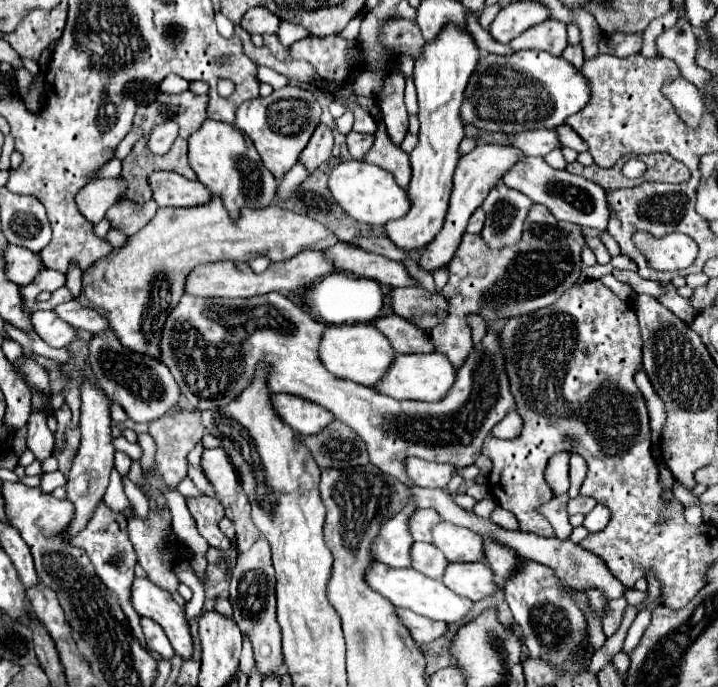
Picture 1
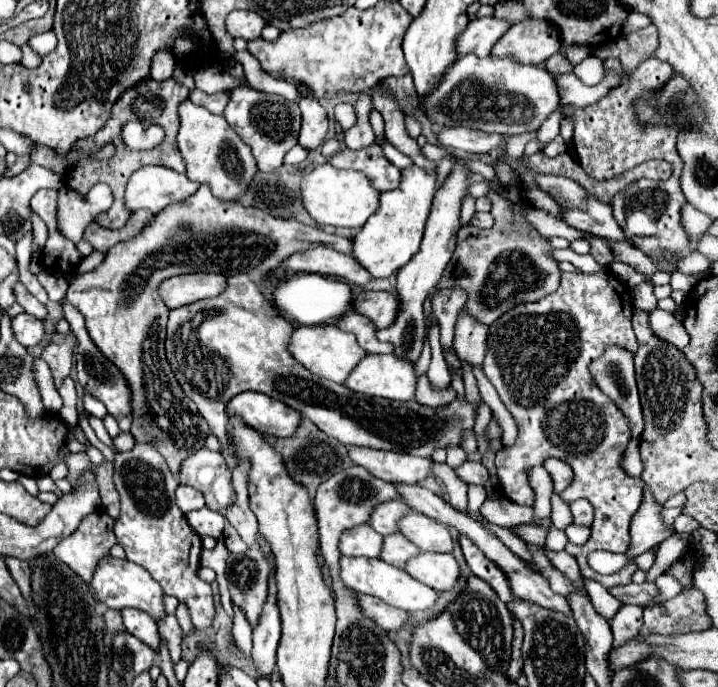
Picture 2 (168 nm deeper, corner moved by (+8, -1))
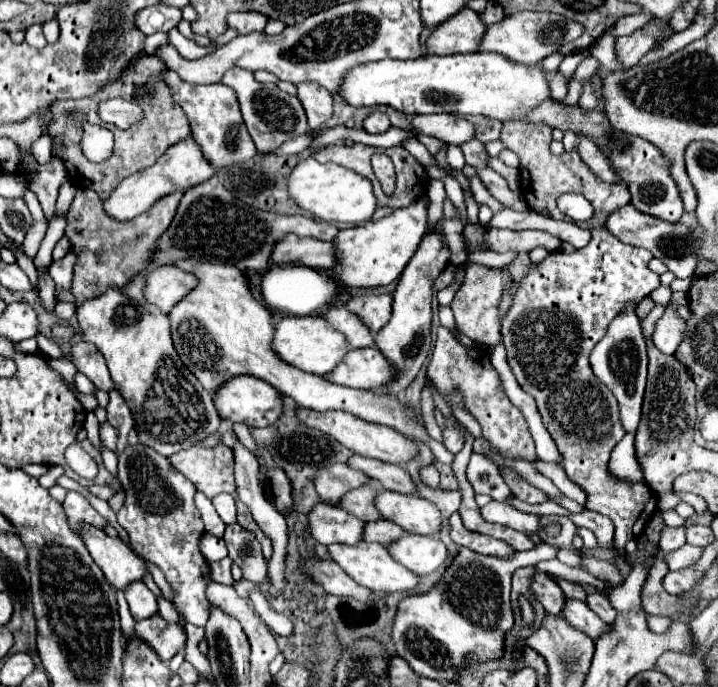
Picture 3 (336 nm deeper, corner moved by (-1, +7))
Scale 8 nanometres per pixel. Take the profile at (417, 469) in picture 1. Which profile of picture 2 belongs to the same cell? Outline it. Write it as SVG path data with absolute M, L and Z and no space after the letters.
M347 446L349 458L369 470L373 476L385 482L403 482L403 484L419 484L431 474L431 462L427 458L417 458L411 454L375 450L363 446Z

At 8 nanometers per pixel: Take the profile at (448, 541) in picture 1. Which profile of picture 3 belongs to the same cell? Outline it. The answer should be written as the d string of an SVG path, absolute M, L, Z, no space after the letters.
M384 490L376 498L376 508L386 520L400 524L410 534L434 536L442 530L442 514L436 504L416 494L398 494Z

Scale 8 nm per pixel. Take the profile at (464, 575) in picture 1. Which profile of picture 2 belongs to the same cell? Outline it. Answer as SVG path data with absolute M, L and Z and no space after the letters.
M419 552L407 560L403 570L437 592L453 588L459 576L459 564L455 562L453 554L439 552Z

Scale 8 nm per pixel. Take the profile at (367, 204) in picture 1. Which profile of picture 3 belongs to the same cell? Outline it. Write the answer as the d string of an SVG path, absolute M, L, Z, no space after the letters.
M312 156L300 162L288 176L290 198L312 216L324 222L348 222L362 224L368 222L376 210L376 196L372 192L370 180L342 168L338 164L320 164Z

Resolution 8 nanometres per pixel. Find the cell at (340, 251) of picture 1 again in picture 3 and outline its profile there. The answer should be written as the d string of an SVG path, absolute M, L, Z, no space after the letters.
M288 234L272 250L276 264L302 264L310 268L332 270L334 268L334 244L314 238L300 238Z

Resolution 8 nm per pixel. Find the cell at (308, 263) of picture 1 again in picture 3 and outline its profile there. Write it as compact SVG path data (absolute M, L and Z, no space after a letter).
M160 266L148 274L144 294L150 304L156 304L162 312L170 312L170 308L174 308L174 304L196 286L198 278L192 272L176 266Z

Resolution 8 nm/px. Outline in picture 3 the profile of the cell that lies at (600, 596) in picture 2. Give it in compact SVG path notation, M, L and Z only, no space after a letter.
M560 550L558 552L558 556L556 556L560 562L564 562L564 564L568 564L568 566L572 566L572 568L582 568L582 558L576 554L576 552L572 552L572 550Z

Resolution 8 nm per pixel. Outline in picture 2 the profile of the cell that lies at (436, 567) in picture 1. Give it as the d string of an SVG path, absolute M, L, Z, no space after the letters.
M399 532L389 534L383 538L383 550L381 550L381 560L385 560L391 566L403 568L405 560L409 560L409 556L417 556L417 546L409 544L409 540L405 540L405 536L401 536Z

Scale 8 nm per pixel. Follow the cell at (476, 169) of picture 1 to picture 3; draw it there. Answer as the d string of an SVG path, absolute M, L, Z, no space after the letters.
M436 224L432 230L426 232L426 236L422 238L422 244L418 246L418 252L414 254L414 260L410 260L410 264L400 276L398 288L394 292L394 302L392 302L392 318L374 338L380 352L398 368L396 380L386 388L388 394L398 394L402 388L406 388L416 378L416 374L420 372L430 352L434 282L444 272L444 268L450 264L450 250L444 248L444 244L446 242L444 242L440 224Z

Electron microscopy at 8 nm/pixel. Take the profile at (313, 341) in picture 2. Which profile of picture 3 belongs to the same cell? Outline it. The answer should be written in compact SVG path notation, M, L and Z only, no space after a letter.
M286 316L276 322L276 334L272 342L274 352L286 360L288 364L294 364L300 370L314 372L314 374L330 374L338 362L350 352L350 344L346 344L346 336L342 332L334 332L330 324L322 316Z

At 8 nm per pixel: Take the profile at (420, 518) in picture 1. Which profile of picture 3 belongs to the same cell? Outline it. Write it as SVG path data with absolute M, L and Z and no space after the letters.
M372 484L356 488L356 490L348 492L338 506L346 508L348 512L352 512L354 516L358 516L364 522L382 520L382 514L378 512L378 508L374 508L374 496L378 496L378 492L380 490L376 486L372 486Z

